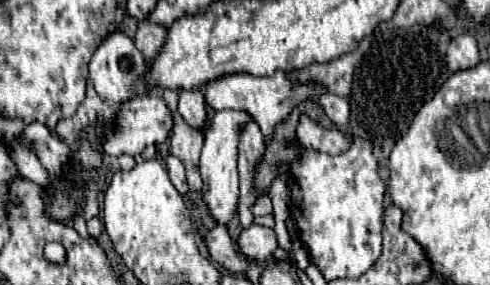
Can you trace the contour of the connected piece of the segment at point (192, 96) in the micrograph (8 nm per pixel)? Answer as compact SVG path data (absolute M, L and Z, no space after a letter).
M201 88L179 92L179 114L193 128L203 128L205 126L207 110L205 110L205 98L203 98Z

